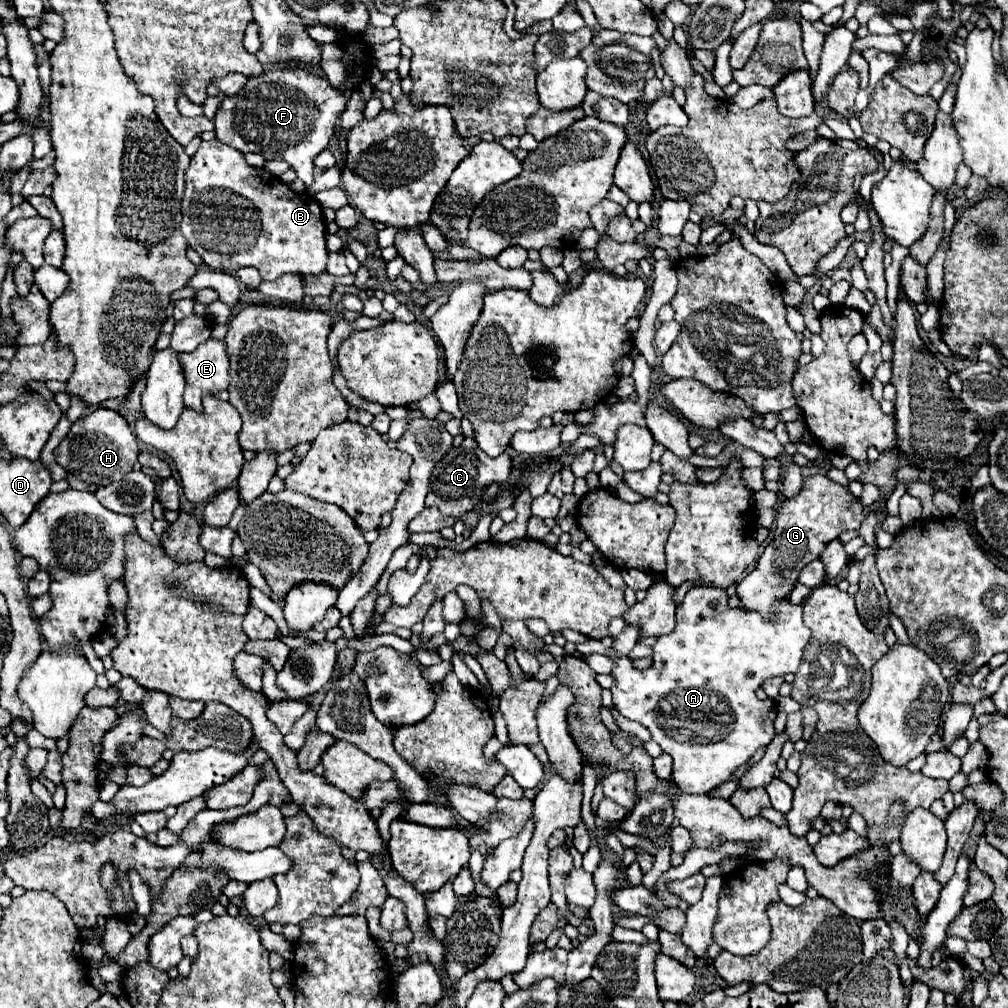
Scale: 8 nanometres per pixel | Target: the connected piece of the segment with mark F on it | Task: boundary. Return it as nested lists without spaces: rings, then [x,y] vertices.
[[[347,36],[343,40],[343,52],[345,52],[345,90],[339,90],[331,86],[325,74],[317,66],[303,64],[303,62],[285,62],[283,68],[273,68],[275,72],[263,72],[261,76],[251,76],[247,84],[241,88],[241,92],[223,98],[213,122],[215,122],[215,138],[223,144],[229,144],[243,154],[257,152],[265,160],[285,160],[291,164],[291,168],[297,172],[297,178],[305,182],[307,190],[313,182],[313,170],[315,170],[315,158],[321,150],[327,148],[327,142],[335,134],[335,124],[343,110],[347,108],[353,90],[367,78],[369,72],[369,58],[371,58],[371,46],[361,40],[361,36]]]

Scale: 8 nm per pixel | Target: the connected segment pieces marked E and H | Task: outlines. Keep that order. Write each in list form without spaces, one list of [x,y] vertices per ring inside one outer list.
[[[209,338],[193,352],[179,354],[185,374],[185,406],[203,412],[203,394],[215,394],[229,384],[229,358],[225,354],[225,342]]]
[[[97,408],[85,418],[79,418],[69,434],[61,440],[61,444],[55,448],[55,460],[61,468],[67,472],[67,482],[73,490],[87,490],[97,492],[101,486],[111,484],[115,480],[121,480],[125,472],[133,468],[137,462],[137,442],[135,436],[119,412]]]

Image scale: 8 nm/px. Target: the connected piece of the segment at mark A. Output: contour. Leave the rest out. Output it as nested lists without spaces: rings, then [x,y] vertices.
[[[697,586],[697,588],[691,588],[691,590],[685,594],[683,602],[677,606],[677,626],[675,626],[675,630],[669,632],[669,634],[657,636],[657,642],[653,644],[653,664],[651,664],[647,670],[637,670],[637,668],[633,666],[633,660],[631,660],[629,656],[621,656],[621,654],[617,654],[613,648],[603,646],[601,640],[593,640],[593,638],[591,638],[591,640],[587,640],[587,642],[583,642],[583,644],[577,644],[577,650],[583,652],[583,654],[593,654],[593,652],[605,654],[605,656],[609,656],[609,658],[615,662],[611,674],[615,676],[617,686],[611,688],[611,692],[613,692],[613,704],[615,704],[615,708],[619,710],[619,714],[625,716],[625,718],[629,718],[629,720],[635,720],[635,722],[643,724],[643,726],[651,732],[653,740],[661,746],[661,750],[667,752],[667,754],[673,758],[673,782],[679,786],[679,790],[683,790],[683,792],[687,792],[687,794],[709,794],[713,788],[717,788],[719,784],[727,782],[727,780],[735,774],[735,770],[737,770],[739,766],[747,764],[747,762],[755,756],[755,752],[757,752],[761,746],[767,746],[767,744],[775,738],[773,722],[775,722],[777,706],[775,706],[773,700],[759,700],[759,698],[755,696],[755,690],[761,686],[761,682],[763,682],[765,678],[793,674],[793,672],[799,668],[803,648],[805,648],[805,644],[809,642],[809,638],[811,638],[809,628],[807,628],[807,626],[803,624],[803,620],[801,620],[801,612],[803,612],[801,604],[791,604],[789,600],[775,600],[775,602],[773,602],[773,620],[769,622],[769,620],[765,620],[759,612],[749,612],[749,610],[741,610],[741,608],[729,608],[729,596],[727,596],[727,592],[725,592],[723,588],[705,588],[705,586]]]

